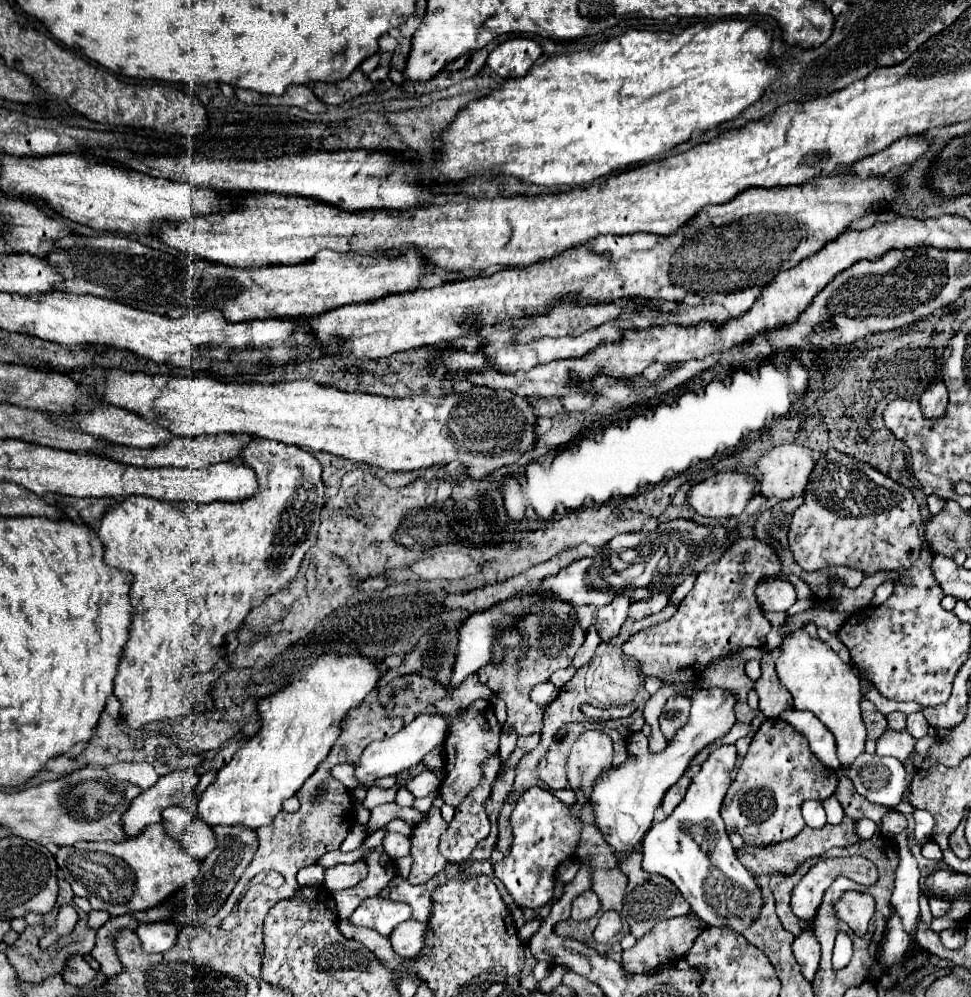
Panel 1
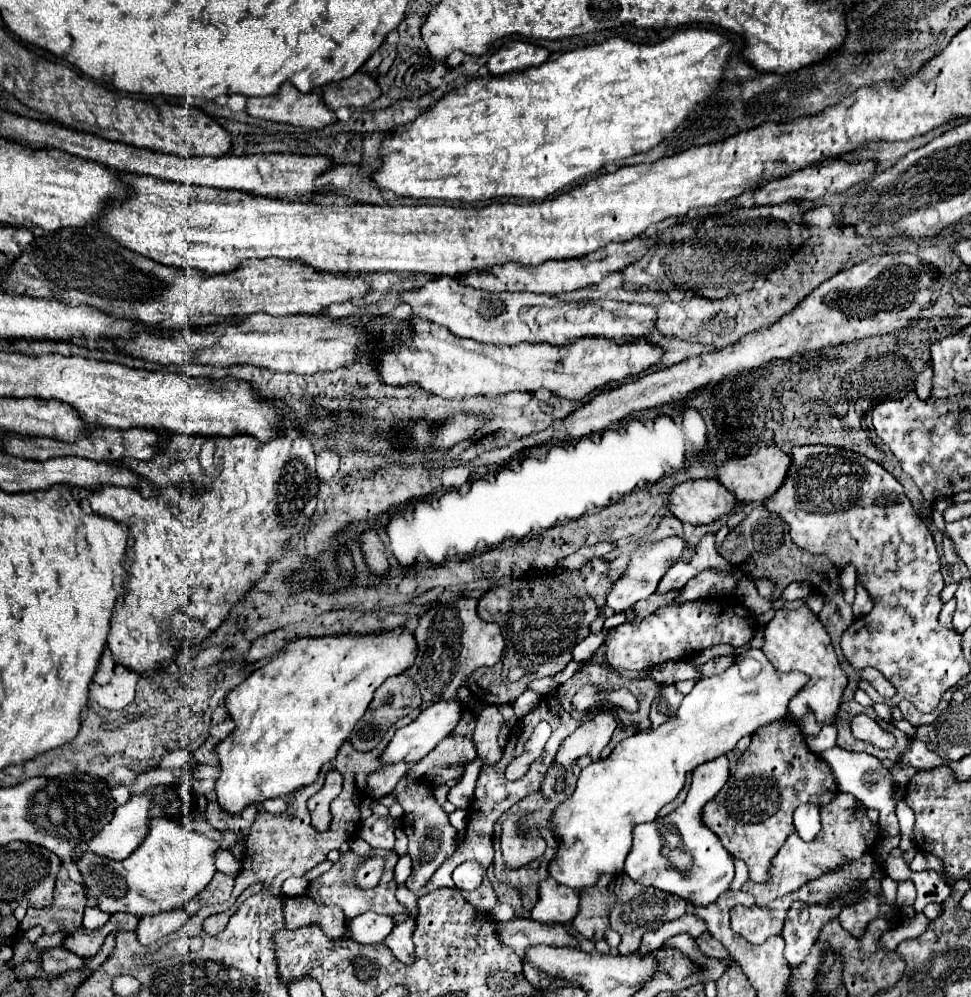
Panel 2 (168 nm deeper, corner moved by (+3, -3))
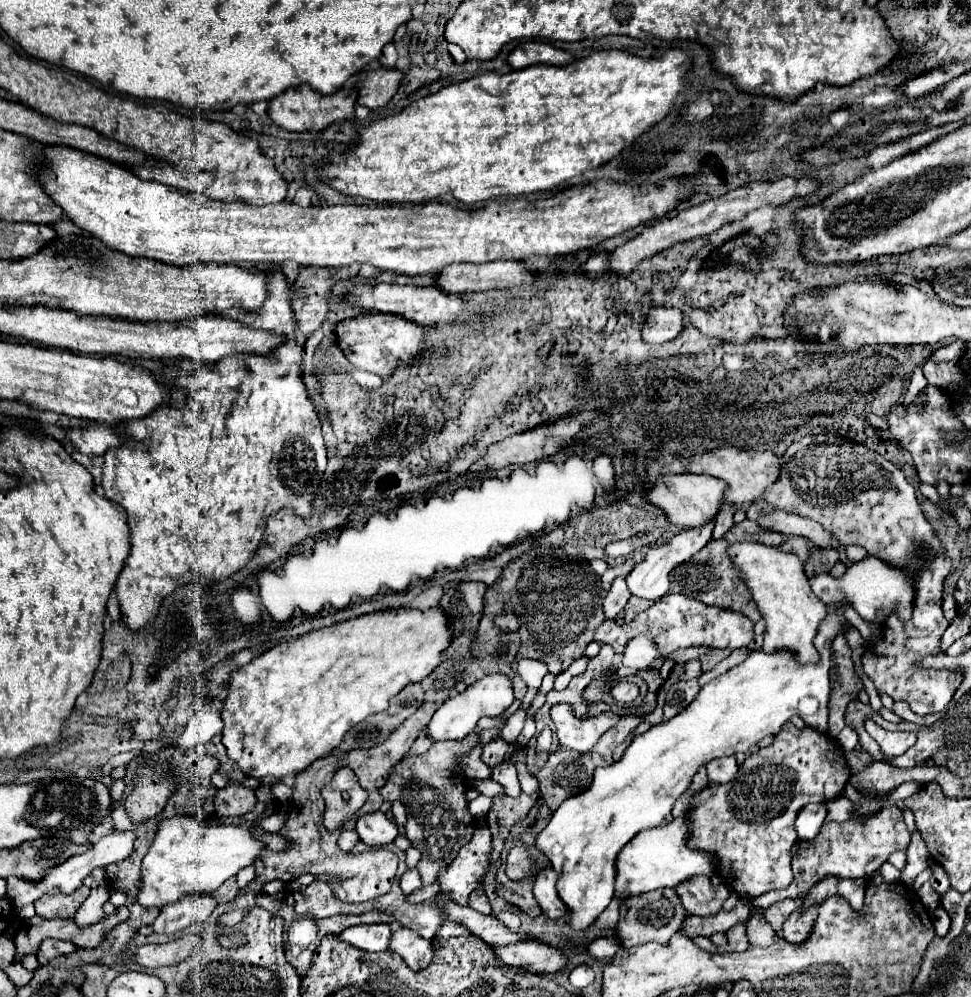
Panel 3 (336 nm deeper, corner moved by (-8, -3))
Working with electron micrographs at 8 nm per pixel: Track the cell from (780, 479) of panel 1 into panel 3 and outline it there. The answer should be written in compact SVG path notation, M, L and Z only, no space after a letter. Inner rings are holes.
M733 446L715 448L711 452L693 454L691 462L685 466L685 472L691 474L709 474L713 478L719 478L727 484L727 490L723 492L725 502L733 502L739 506L747 506L755 500L759 500L767 486L771 486L779 478L781 460L773 452L759 452L759 450L737 450Z

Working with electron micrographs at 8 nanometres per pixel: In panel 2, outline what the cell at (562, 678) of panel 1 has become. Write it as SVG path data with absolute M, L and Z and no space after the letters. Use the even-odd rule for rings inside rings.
M540 678L540 680L534 680L534 682L530 682L530 690L536 690L536 692L540 692L540 694L548 694L548 692L552 692L552 690L556 690L556 682L554 682L554 678Z

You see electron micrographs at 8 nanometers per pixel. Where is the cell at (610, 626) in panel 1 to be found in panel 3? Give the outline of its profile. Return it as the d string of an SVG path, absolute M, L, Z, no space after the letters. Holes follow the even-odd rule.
M707 522L703 526L697 526L697 528L689 528L689 530L683 530L681 534L673 536L669 542L661 544L661 546L653 546L647 554L645 554L645 560L635 564L635 568L631 570L631 574L627 576L627 586L631 590L631 594L643 598L643 600L659 600L667 594L669 590L669 572L685 562L687 558L691 558L691 554L699 552L709 540L711 540L711 534L713 534L713 526L715 522Z

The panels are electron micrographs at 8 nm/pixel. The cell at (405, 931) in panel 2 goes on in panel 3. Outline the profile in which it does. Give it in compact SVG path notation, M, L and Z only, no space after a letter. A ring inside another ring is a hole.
M399 928L393 932L389 948L397 952L411 970L423 970L433 958L433 944L431 940L421 938L415 930Z

